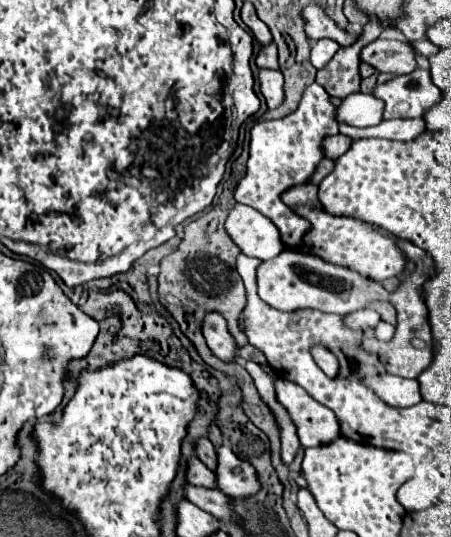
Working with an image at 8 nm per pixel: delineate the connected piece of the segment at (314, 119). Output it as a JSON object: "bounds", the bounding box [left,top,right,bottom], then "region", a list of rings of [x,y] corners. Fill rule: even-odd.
{"bounds":[234,82,338,248],"region":[[[316,82],[304,90],[304,96],[296,112],[280,120],[258,122],[250,130],[250,158],[244,178],[234,188],[234,200],[270,218],[280,230],[286,248],[302,248],[304,234],[310,230],[310,222],[294,214],[280,200],[280,194],[290,186],[308,182],[318,162],[324,158],[322,140],[330,134],[338,134],[338,124],[334,120],[334,106],[330,104],[328,92]]]}

